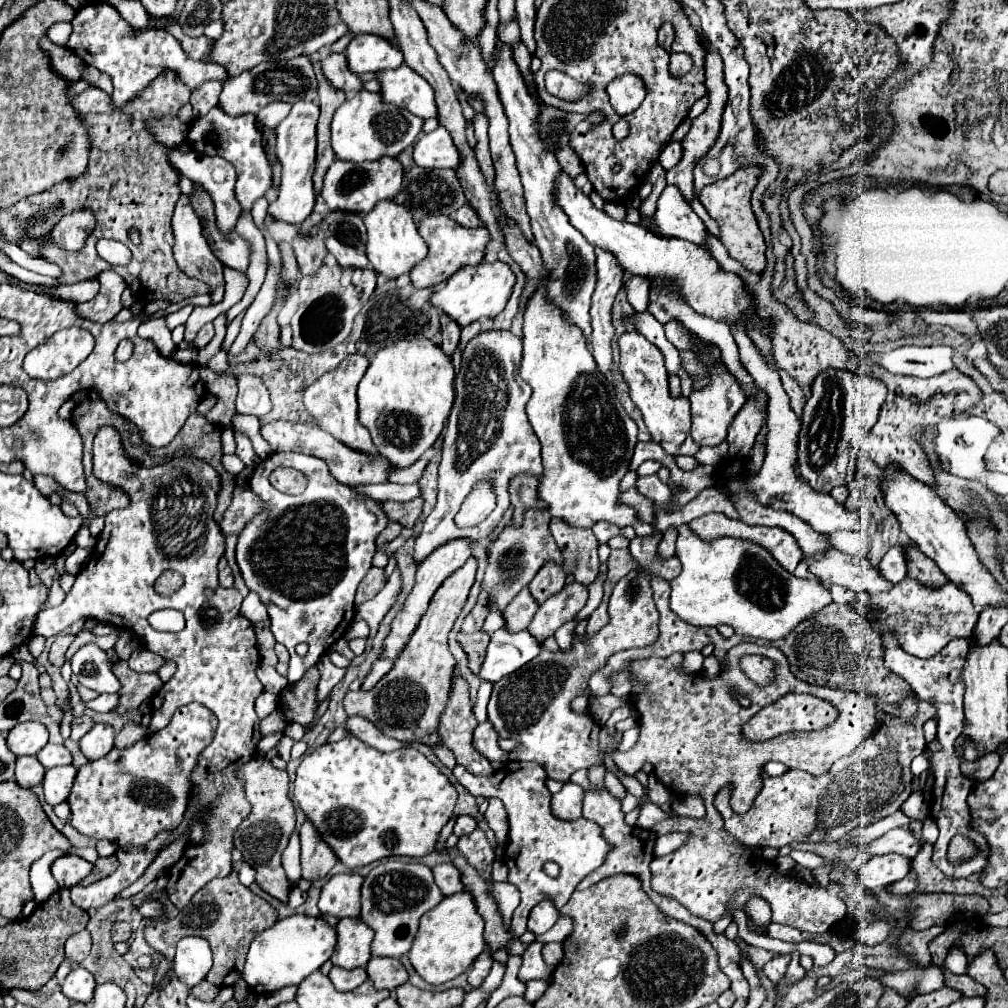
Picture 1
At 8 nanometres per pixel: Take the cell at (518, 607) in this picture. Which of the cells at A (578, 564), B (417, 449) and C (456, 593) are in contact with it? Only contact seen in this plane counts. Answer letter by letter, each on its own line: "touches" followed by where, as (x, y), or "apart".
A: apart
B: apart
C: apart

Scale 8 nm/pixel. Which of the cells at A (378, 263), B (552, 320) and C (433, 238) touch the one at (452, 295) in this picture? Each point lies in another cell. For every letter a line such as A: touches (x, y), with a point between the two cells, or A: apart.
A: apart
B: apart
C: touches (462, 267)

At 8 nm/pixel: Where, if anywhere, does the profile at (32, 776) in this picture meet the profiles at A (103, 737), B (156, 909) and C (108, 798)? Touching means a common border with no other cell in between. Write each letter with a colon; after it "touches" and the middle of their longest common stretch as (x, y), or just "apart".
A: apart
B: apart
C: apart

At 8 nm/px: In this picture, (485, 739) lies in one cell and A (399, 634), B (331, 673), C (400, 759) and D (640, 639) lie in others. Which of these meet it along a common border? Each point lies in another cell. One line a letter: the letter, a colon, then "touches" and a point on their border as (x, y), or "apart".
A: apart
B: apart
C: apart
D: touches (494, 728)

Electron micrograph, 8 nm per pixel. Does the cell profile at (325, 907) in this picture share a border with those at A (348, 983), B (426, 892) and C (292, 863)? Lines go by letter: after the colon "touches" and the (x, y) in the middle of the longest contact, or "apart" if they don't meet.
A: apart
B: touches (360, 897)
C: apart

